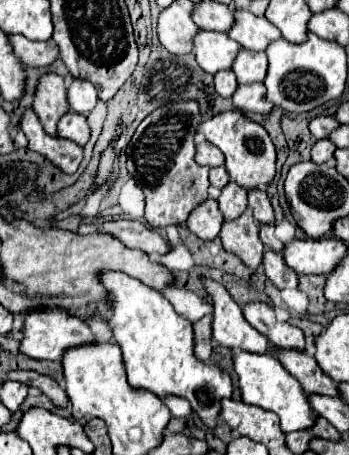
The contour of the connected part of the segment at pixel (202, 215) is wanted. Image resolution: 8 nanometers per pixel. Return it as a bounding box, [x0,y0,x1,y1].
[188,199,224,239]

